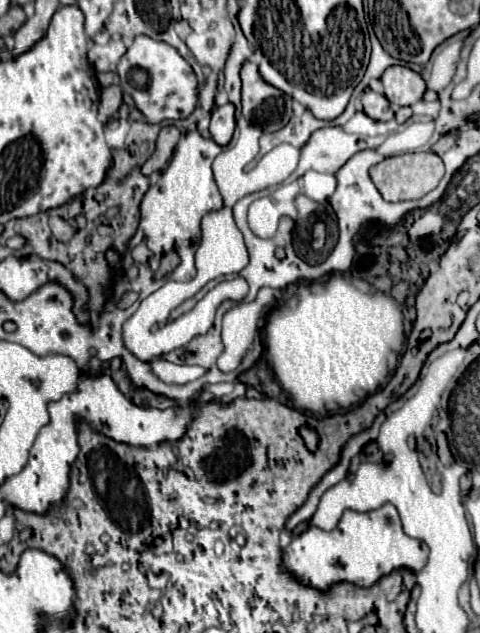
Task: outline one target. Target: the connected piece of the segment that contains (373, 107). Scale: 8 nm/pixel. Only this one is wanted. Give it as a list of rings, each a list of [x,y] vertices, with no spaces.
[[[371,89],[365,91],[363,95],[363,107],[365,107],[365,113],[375,119],[375,121],[391,121],[395,119],[395,113],[387,101],[387,97],[383,93],[375,93]]]

